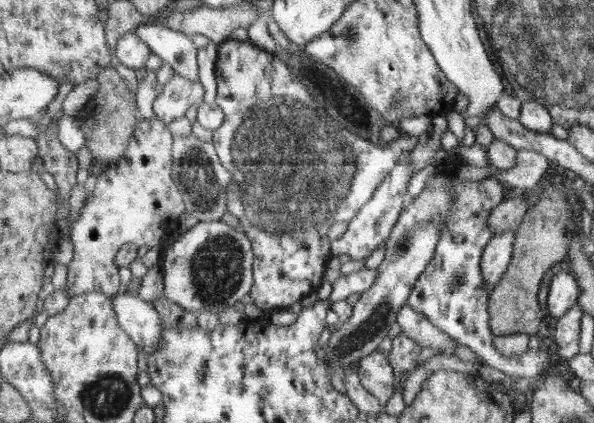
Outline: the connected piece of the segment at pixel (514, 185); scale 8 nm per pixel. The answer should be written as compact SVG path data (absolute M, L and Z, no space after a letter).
M518 151L515 166L496 169L496 175L513 192L531 193L542 182L545 172L550 172L549 159L535 151Z

